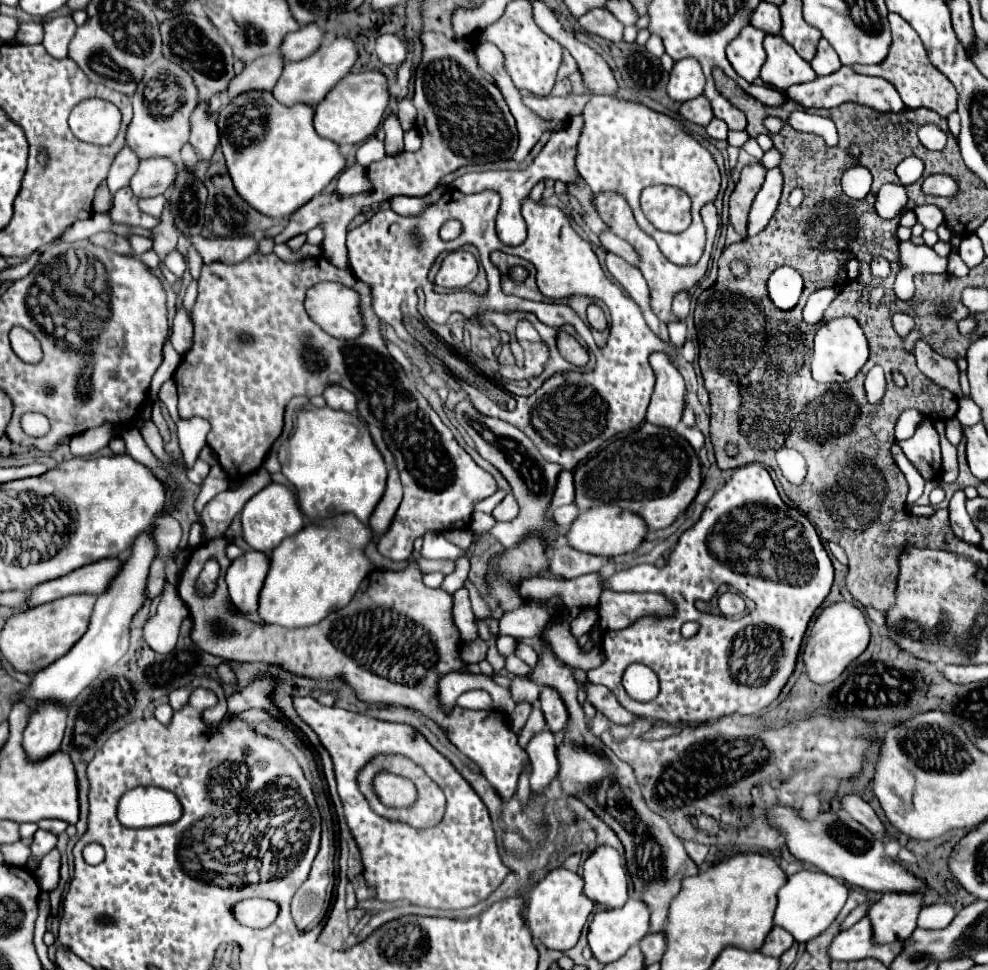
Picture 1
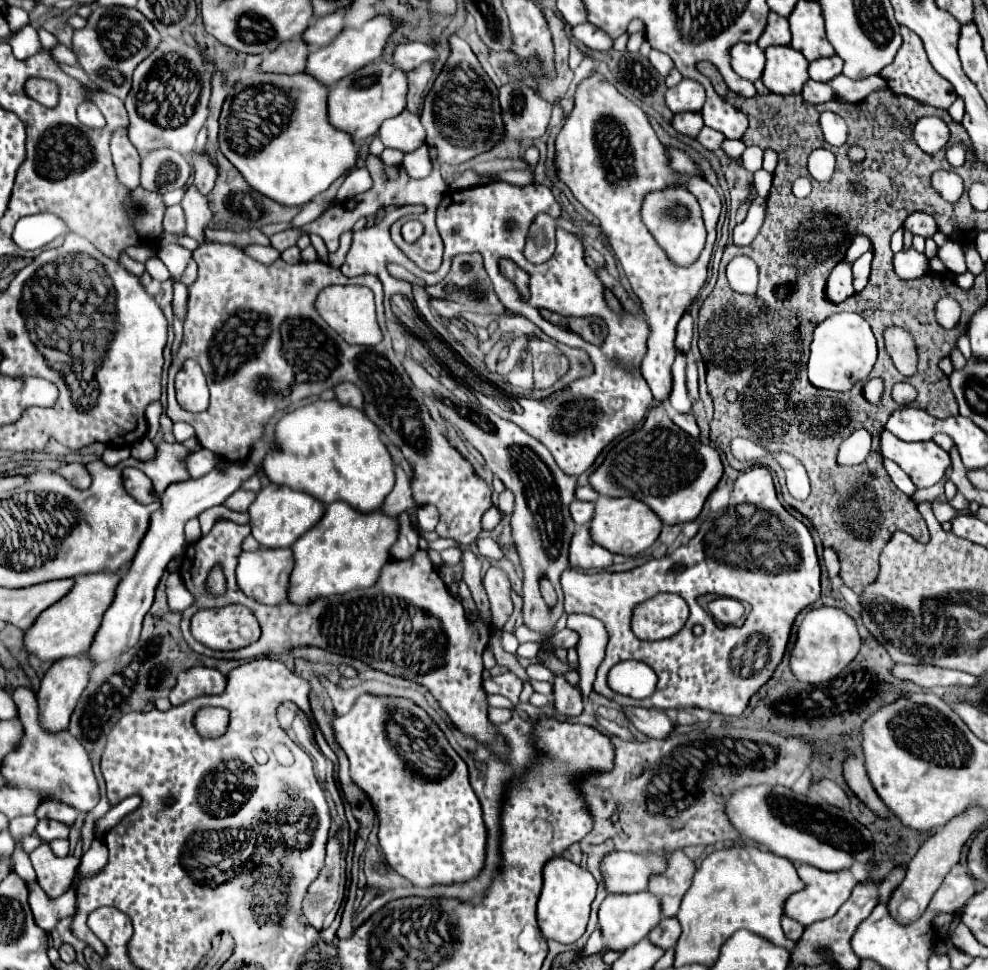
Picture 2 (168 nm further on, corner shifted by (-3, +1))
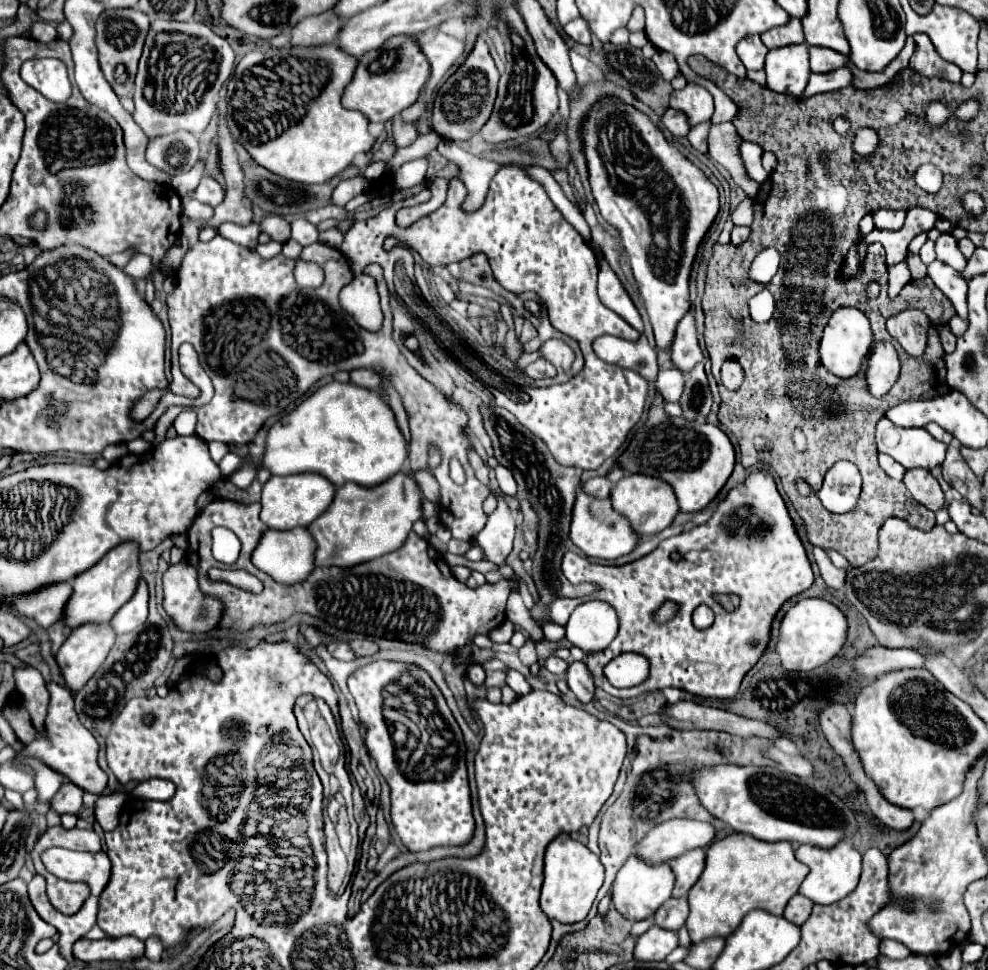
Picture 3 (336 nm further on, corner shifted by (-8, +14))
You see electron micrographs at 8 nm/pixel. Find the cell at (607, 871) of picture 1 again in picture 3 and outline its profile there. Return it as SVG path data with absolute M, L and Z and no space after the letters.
M669 820L655 826L645 840L639 842L637 854L653 864L677 858L693 848L707 848L717 836L709 822L699 820Z

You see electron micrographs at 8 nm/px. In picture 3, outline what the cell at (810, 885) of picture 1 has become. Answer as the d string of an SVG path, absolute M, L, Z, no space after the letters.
M845 838L843 842L837 842L833 846L833 850L821 850L821 848L811 846L811 844L801 844L795 850L795 856L797 856L799 862L807 864L809 870L811 870L809 876L803 880L803 884L799 888L799 894L807 896L815 904L833 904L833 902L845 898L849 892L853 892L857 882L859 882L861 854L849 838Z

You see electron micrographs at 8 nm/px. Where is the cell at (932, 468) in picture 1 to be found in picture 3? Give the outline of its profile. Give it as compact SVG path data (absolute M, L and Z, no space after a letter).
M881 418L877 422L877 450L891 456L903 468L935 468L945 458L947 444L935 440L923 428L901 428L891 420Z

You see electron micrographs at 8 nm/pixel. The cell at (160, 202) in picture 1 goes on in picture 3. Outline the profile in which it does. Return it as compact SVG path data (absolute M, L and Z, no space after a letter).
M199 160L190 172L184 172L173 176L170 186L180 197L183 197L191 190L195 190L205 172L205 162Z

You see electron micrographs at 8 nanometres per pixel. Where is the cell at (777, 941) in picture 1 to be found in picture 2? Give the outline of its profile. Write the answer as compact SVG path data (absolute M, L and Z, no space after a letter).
M782 917L782 929L784 929L784 935L792 941L798 941L804 933L804 927L800 923L796 923L794 919L790 919L790 917Z

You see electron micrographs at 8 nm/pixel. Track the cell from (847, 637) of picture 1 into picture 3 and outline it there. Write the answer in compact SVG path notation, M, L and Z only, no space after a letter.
M807 598L799 600L785 612L779 626L775 652L785 670L807 672L829 662L845 646L845 640L847 640L847 620L841 614L841 610L827 600Z

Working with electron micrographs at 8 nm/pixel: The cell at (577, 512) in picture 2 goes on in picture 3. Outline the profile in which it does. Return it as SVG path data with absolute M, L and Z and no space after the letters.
M595 476L583 484L583 490L587 494L597 496L597 498L609 498L611 496L611 482L607 482L605 476Z

